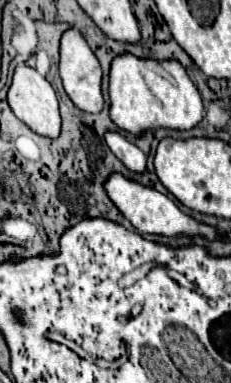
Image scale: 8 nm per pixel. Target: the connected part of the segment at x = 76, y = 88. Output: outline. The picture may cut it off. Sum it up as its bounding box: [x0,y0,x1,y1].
[59,28,103,114]

